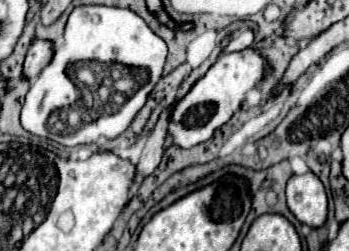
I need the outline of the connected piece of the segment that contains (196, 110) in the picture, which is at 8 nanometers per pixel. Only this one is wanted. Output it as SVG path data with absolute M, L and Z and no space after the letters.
M253 47L239 53L221 55L215 65L211 65L211 69L189 89L189 93L179 99L179 105L171 109L171 125L167 125L167 133L173 137L173 145L189 149L211 139L215 129L227 123L231 115L245 103L245 93L261 83L263 69L265 63Z

